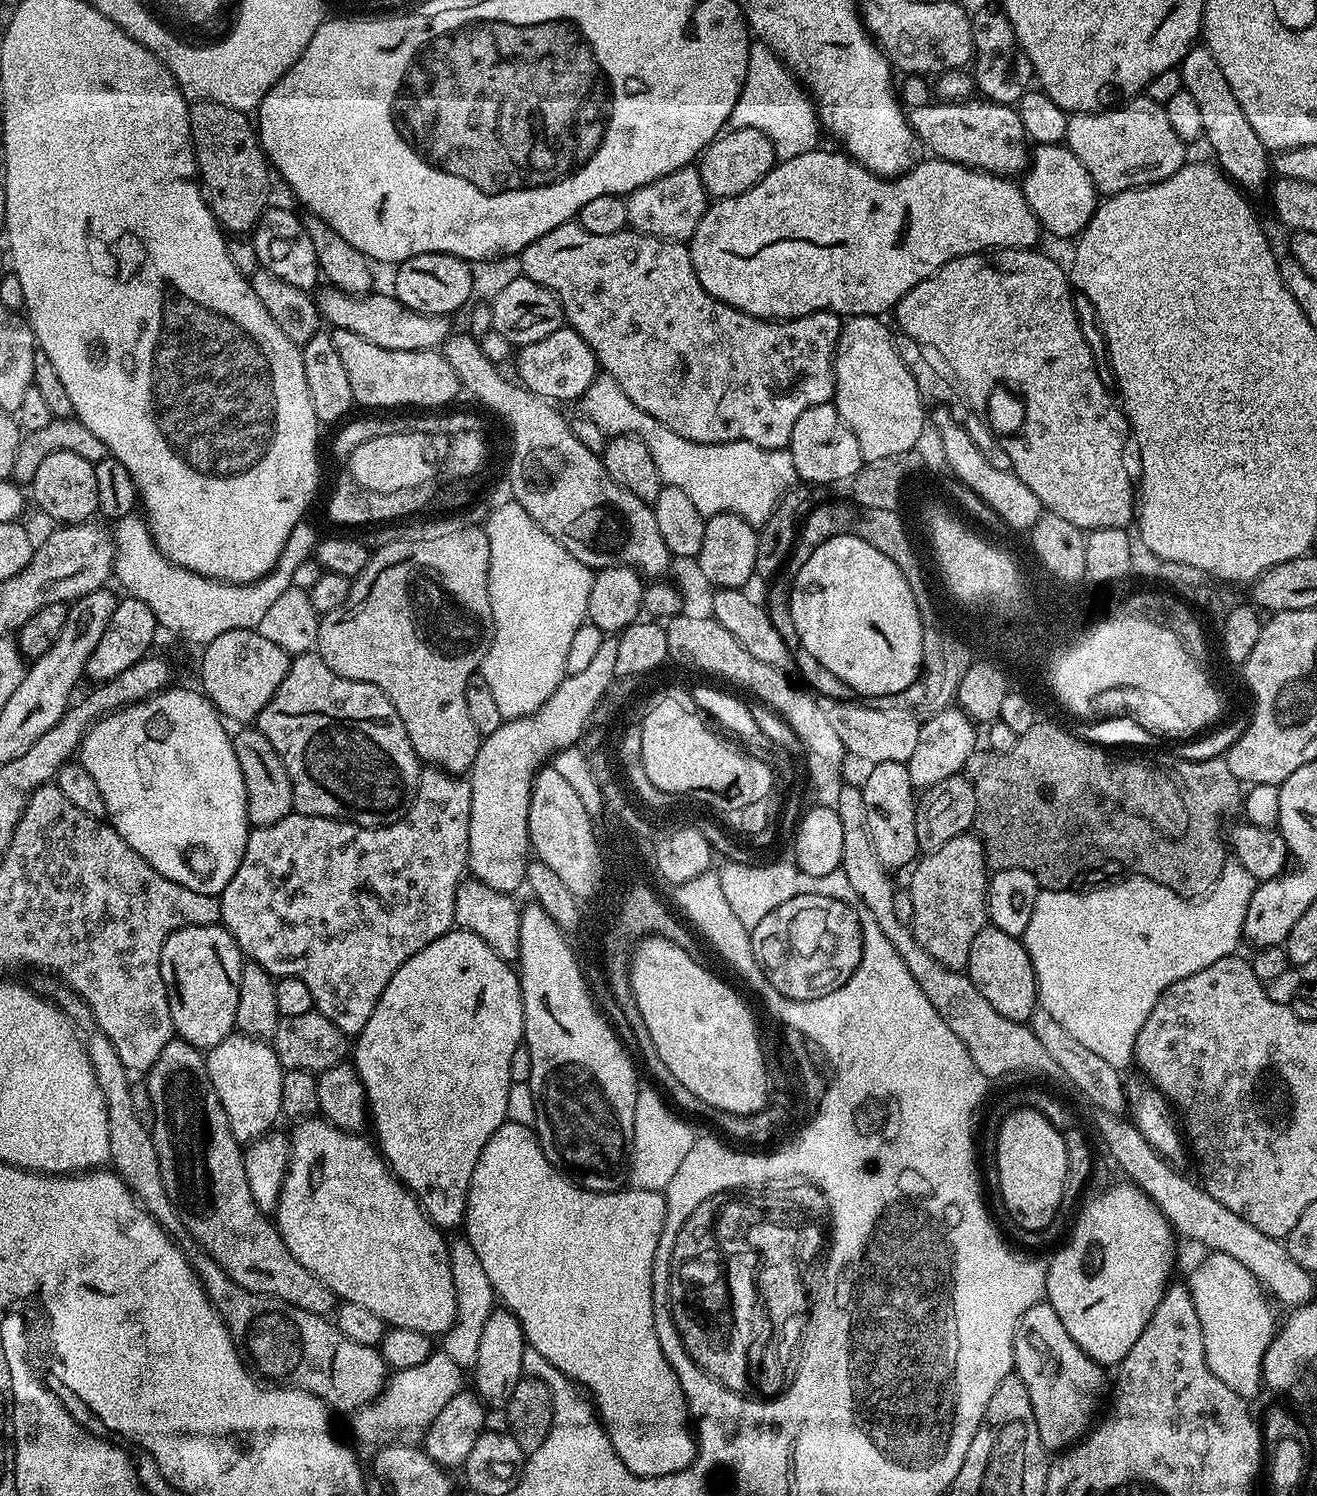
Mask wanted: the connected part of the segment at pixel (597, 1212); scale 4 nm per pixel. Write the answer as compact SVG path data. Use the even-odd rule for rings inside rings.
M505 1122L498 1130L494 1130L490 1142L486 1142L474 1166L474 1174L470 1178L468 1191L468 1208L464 1212L462 1225L463 1235L473 1247L474 1252L478 1254L478 1262L482 1262L482 1267L486 1270L486 1278L490 1278L490 1286L495 1290L499 1303L518 1318L524 1331L527 1347L531 1351L533 1348L536 1356L546 1358L548 1364L554 1365L569 1380L577 1385L585 1384L588 1387L587 1395L600 1417L606 1439L612 1443L618 1458L622 1458L625 1469L636 1478L674 1476L689 1468L696 1458L696 1437L690 1427L690 1413L688 1404L684 1400L684 1391L678 1374L668 1364L664 1347L661 1346L656 1333L656 1297L652 1283L652 1267L654 1266L654 1250L658 1250L658 1242L662 1238L662 1226L665 1222L666 1202L663 1192L651 1192L633 1187L618 1192L591 1192L589 1188L573 1182L548 1161L531 1127Z

